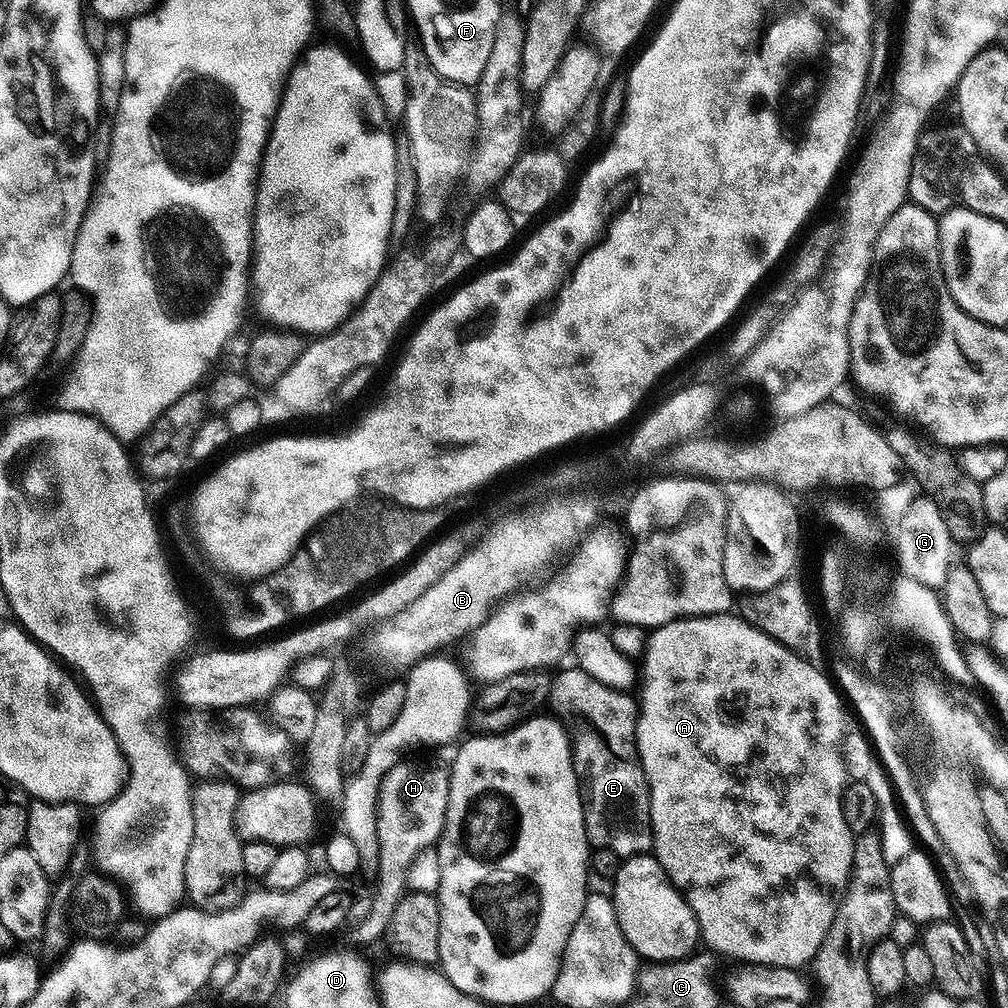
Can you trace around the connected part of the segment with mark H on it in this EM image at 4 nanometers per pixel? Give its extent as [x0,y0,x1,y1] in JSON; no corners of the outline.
[348,760,449,948]

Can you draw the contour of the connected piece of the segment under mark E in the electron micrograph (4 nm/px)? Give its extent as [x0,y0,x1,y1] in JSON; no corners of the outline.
[546,666,652,858]

